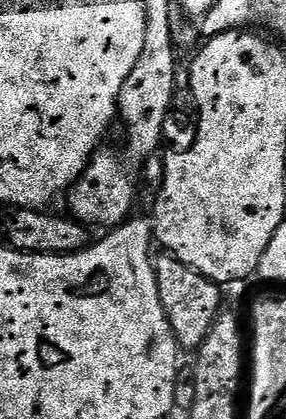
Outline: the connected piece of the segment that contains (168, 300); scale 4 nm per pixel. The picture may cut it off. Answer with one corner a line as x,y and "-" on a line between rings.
163,258
167,259
155,259
155,272
159,278
159,292
163,308
167,311
167,319
170,320
171,328
179,338
180,348
198,349
224,306
223,295
219,292
222,291
220,284
214,283
212,279
206,279
201,272
185,265
180,259

